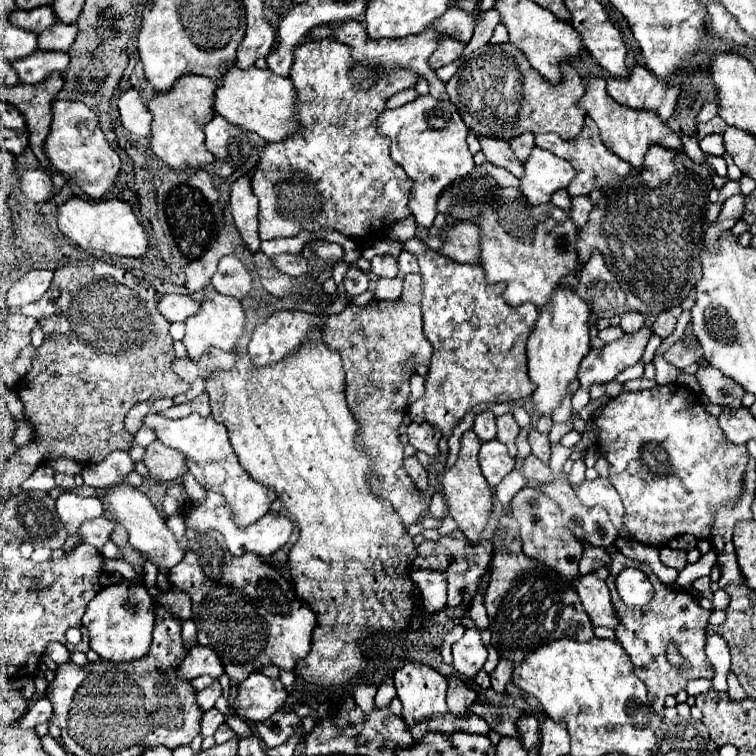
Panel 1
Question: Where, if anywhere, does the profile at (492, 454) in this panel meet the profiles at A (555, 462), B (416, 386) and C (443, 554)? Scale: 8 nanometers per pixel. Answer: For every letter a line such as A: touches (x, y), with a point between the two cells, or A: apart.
A: apart
B: apart
C: apart

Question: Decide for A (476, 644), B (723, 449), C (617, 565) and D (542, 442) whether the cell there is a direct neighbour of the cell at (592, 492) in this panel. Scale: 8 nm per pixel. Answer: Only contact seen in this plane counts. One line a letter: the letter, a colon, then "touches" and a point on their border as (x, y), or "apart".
A: apart
B: touches (618, 494)
C: apart
D: apart

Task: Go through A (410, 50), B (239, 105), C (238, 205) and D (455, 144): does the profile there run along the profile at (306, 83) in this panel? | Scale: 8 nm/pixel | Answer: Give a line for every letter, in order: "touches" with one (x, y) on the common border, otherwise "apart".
A: touches (355, 64)
B: touches (295, 114)
C: touches (258, 207)
D: touches (395, 160)

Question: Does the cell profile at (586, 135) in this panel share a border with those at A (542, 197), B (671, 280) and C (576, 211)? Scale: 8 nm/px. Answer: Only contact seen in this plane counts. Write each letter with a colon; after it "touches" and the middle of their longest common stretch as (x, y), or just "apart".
A: touches (563, 159)
B: touches (616, 180)
C: touches (579, 195)

